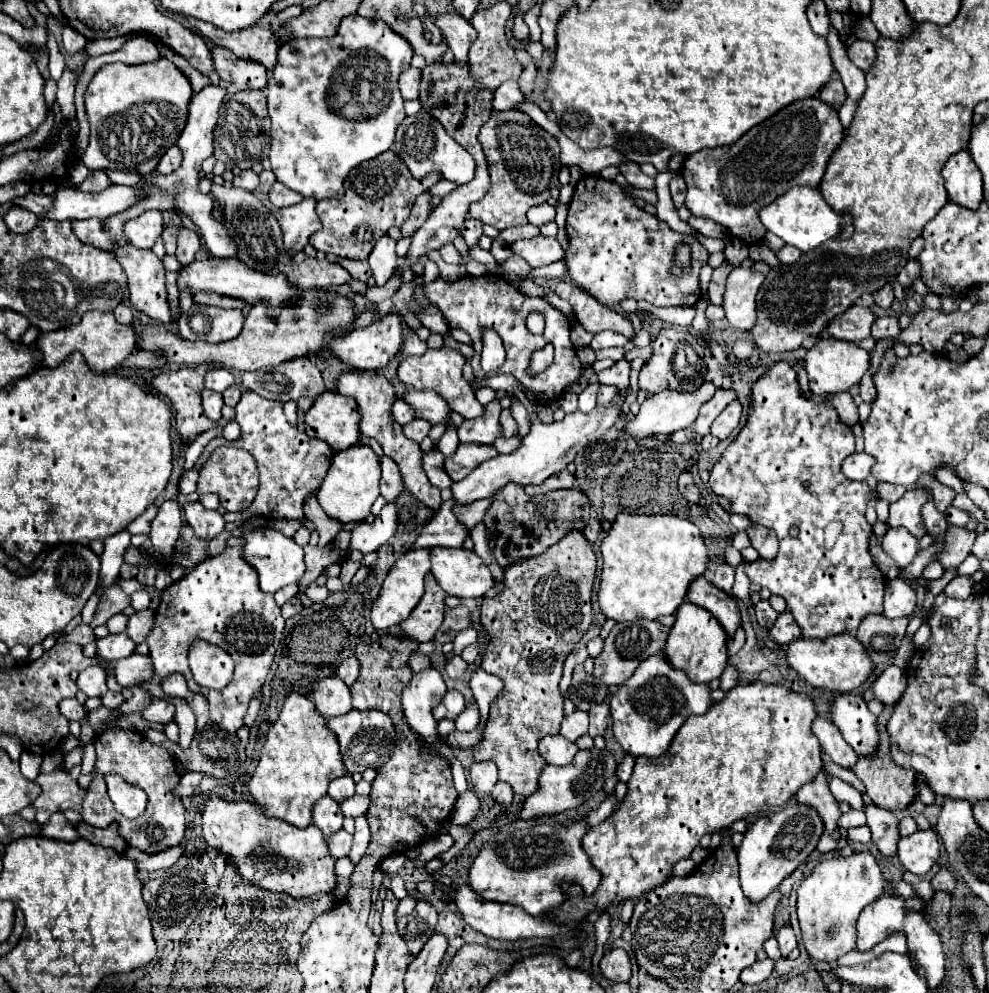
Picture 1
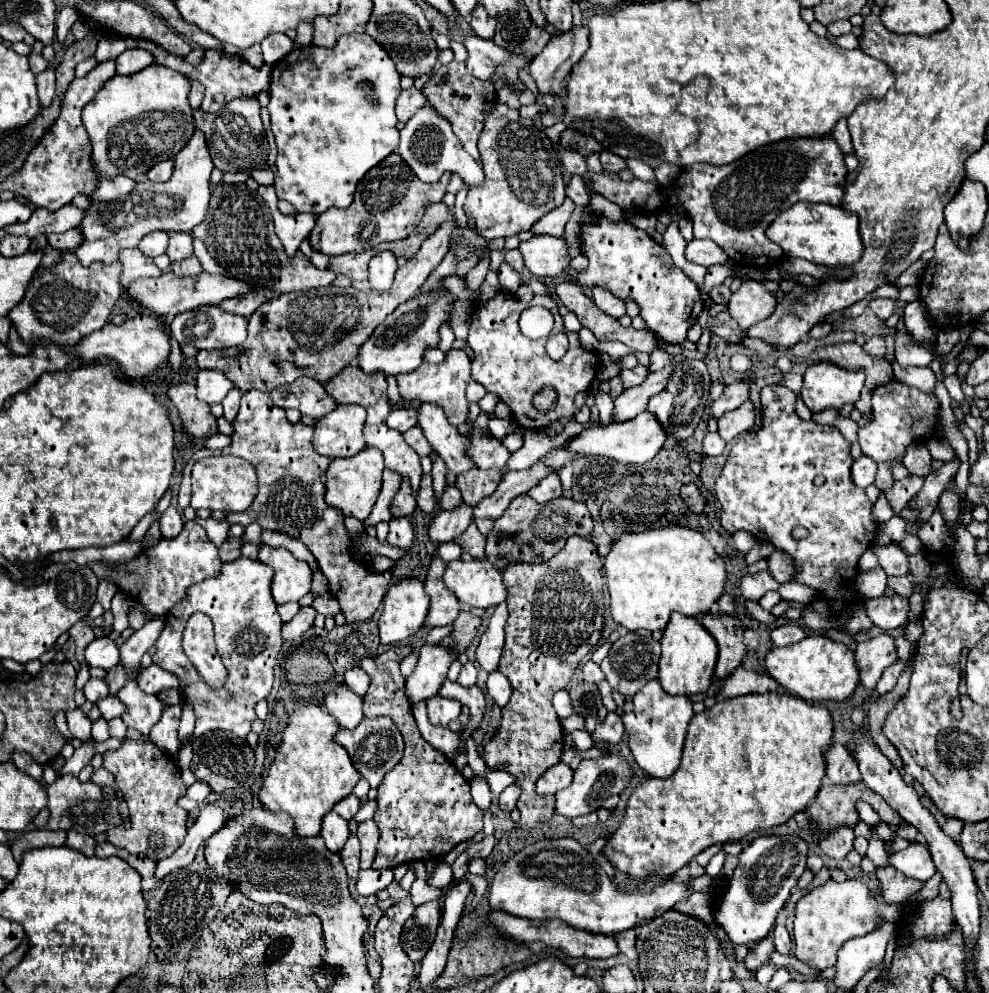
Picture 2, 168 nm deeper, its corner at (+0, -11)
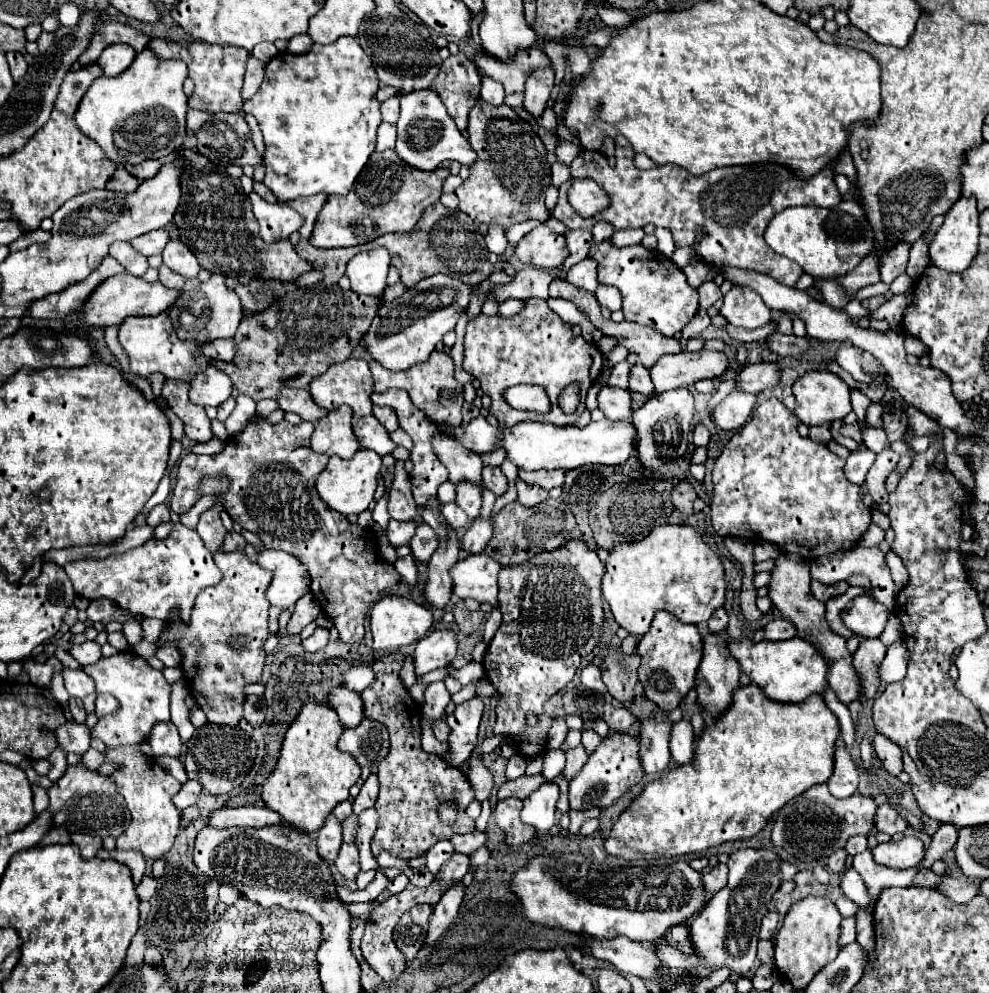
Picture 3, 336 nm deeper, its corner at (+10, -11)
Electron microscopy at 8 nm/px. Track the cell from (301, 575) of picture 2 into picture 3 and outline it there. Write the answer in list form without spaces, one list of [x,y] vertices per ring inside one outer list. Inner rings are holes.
[[[262,550],[258,566],[274,572],[274,580],[266,590],[266,598],[272,606],[290,608],[310,588],[310,574],[306,566],[292,554],[280,550]]]

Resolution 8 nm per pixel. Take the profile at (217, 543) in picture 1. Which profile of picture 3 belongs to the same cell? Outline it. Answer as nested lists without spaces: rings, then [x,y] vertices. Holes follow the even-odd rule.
[[[228,532],[228,534],[226,534],[226,540],[224,540],[224,546],[222,546],[220,550],[232,552],[232,550],[244,550],[244,546],[246,546],[246,540],[242,538],[242,534]]]

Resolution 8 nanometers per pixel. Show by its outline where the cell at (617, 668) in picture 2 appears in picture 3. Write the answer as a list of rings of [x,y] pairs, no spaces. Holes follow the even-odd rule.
[[[616,648],[604,658],[604,662],[606,662],[606,670],[602,672],[602,680],[608,692],[612,694],[612,698],[616,698],[618,702],[632,700],[636,692],[636,682],[638,682],[638,676],[636,676],[636,670],[640,666],[638,654],[622,656]]]

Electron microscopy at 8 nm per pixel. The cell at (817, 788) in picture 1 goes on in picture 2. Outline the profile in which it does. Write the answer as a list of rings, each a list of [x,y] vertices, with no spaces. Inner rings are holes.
[[[840,826],[840,830],[836,830],[836,834],[830,834],[828,838],[820,838],[818,844],[826,856],[840,860],[852,850],[854,838],[856,836],[854,836],[850,826]]]

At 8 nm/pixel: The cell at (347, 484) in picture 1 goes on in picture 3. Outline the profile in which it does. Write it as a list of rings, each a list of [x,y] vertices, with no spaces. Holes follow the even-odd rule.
[[[360,448],[354,454],[354,458],[350,458],[350,460],[330,456],[328,466],[320,472],[320,476],[316,480],[316,492],[330,506],[330,510],[336,510],[344,516],[360,514],[370,506],[370,502],[374,498],[374,492],[378,486],[376,476],[378,476],[380,468],[382,468],[382,458],[378,454],[374,454],[374,450],[366,450],[366,448]]]

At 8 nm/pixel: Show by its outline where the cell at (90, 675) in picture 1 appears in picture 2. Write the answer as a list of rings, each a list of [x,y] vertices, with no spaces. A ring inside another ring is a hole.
[[[90,678],[84,686],[84,696],[88,702],[98,702],[102,700],[104,696],[108,696],[108,684],[104,680],[98,680],[98,678]]]

